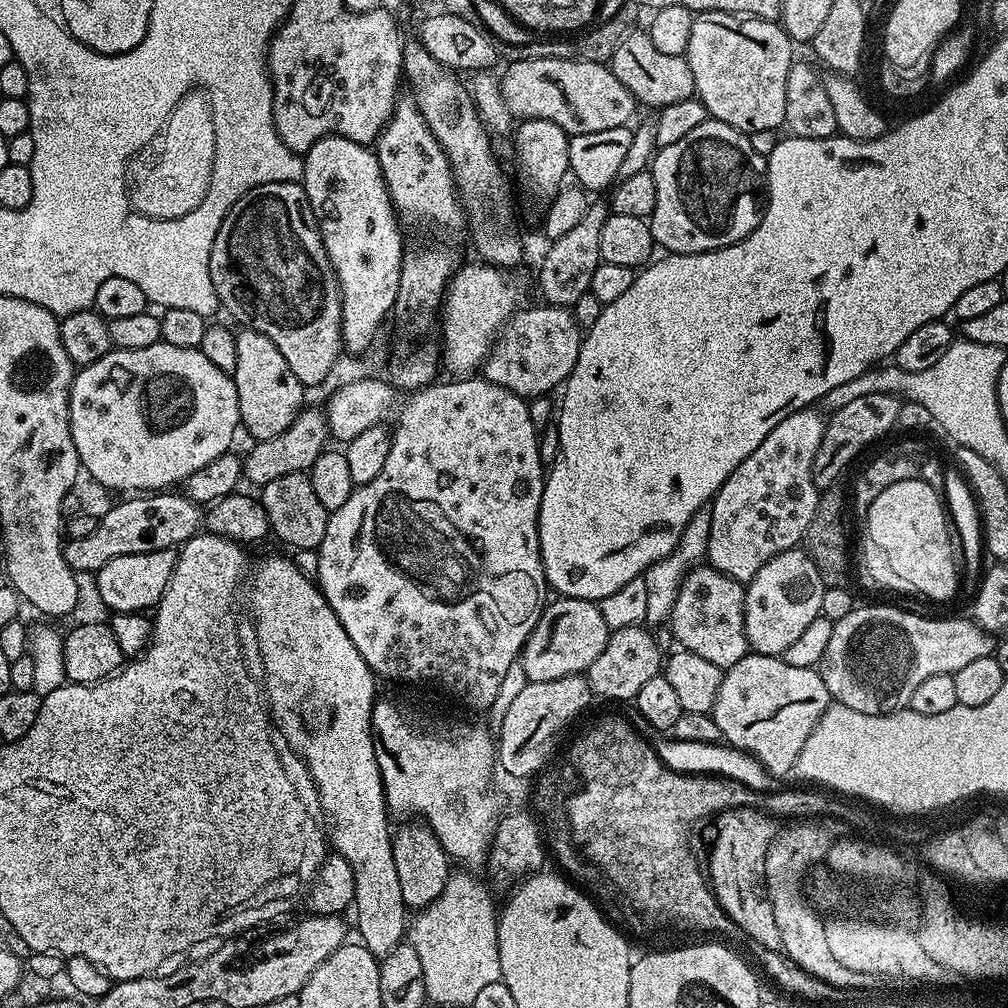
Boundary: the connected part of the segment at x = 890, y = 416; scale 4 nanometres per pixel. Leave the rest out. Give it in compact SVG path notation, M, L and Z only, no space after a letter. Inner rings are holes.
M866 394L862 398L854 398L854 402L846 402L846 406L835 409L827 417L824 426L822 446L814 458L812 467L812 481L817 489L825 490L837 483L843 474L844 467L859 454L863 448L871 446L875 440L880 440L891 428L897 427L896 419L902 403L901 397L896 394Z

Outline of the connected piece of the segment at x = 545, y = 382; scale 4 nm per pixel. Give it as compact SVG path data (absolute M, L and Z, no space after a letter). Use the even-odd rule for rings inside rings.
M543 307L517 311L505 323L482 365L483 379L525 398L548 396L563 385L578 362L582 328L569 309Z

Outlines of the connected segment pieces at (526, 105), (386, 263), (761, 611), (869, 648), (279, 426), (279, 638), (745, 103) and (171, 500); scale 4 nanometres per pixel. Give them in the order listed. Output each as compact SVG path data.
M534 58L533 60L513 60L507 65L504 76L499 77L502 98L513 117L520 120L530 118L546 118L550 122L562 126L562 130L569 137L578 134L595 134L598 130L614 130L623 128L629 123L628 119L638 109L638 101L632 97L630 90L614 78L611 67L608 64L599 64L579 58Z
M335 134L324 136L308 152L303 153L306 198L316 215L316 221L326 246L326 254L336 271L340 282L342 298L342 330L340 339L343 347L352 352L364 352L372 344L372 339L380 332L384 319L396 307L400 267L406 255L404 236L400 233L401 221L382 178L380 163L375 151L367 144L359 144L345 136Z
M803 547L770 558L744 589L744 629L749 649L763 656L783 657L786 646L791 646L806 626L821 616L824 590L822 578Z
M872 604L869 608L861 608L856 606L852 612L846 614L841 620L835 621L830 634L830 646L826 646L826 654L822 661L822 675L826 682L826 690L829 697L835 703L846 706L850 710L858 710L858 714L866 714L867 716L888 716L892 712L898 712L908 708L911 696L914 690L925 678L931 678L933 674L946 674L947 672L956 673L962 670L962 666L974 662L974 658L982 658L983 656L991 656L994 652L994 640L989 633L976 625L975 620L965 618L965 620L931 620L928 616L919 616L916 612L903 612L900 608L891 608L888 604Z
M253 328L236 332L238 346L238 366L234 373L238 390L238 410L243 431L252 435L253 441L272 440L282 430L296 421L296 415L305 407L304 392L306 385L290 370L290 362L282 358L282 350Z
M268 556L256 568L256 573L252 576L252 608L256 611L256 640L260 643L260 652L264 655L264 676L268 679L266 684L266 704L270 709L270 720L275 731L284 735L284 740L304 759L304 764L308 767L308 772L312 775L312 780L316 783L316 792L320 795L320 804L329 812L327 835L330 837L330 844L334 847L335 855L346 858L350 862L350 870L354 870L354 913L356 912L356 928L360 931L359 939L378 958L388 956L395 947L405 943L406 929L410 923L410 909L402 902L402 889L398 882L398 869L394 866L394 850L392 849L393 833L388 832L388 819L390 813L388 804L384 800L384 783L380 777L380 767L376 757L376 742L372 734L372 706L378 699L376 693L377 677L374 675L372 667L358 654L358 646L350 642L350 634L338 622L338 614L326 602L323 592L320 591L317 581L311 575L304 576L304 572L292 560L287 560L284 556Z
M730 12L695 13L690 26L690 46L686 59L690 74L694 74L696 96L706 106L709 117L749 134L758 130L779 129L786 118L786 78L794 63L792 48L794 42L776 20L745 18Z
M161 490L155 494L136 494L124 498L97 523L90 538L68 540L63 545L64 558L73 572L95 574L106 562L126 554L146 554L154 550L176 550L202 528L202 508L176 490Z

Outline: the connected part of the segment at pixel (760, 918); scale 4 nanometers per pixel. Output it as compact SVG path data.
M731 808L715 817L714 824L716 837L712 840L708 864L706 860L706 872L716 901L753 945L762 945L768 953L780 952L778 921L774 919L774 906L767 898L764 883L766 856L778 831L777 825L772 825L773 817L757 808Z

